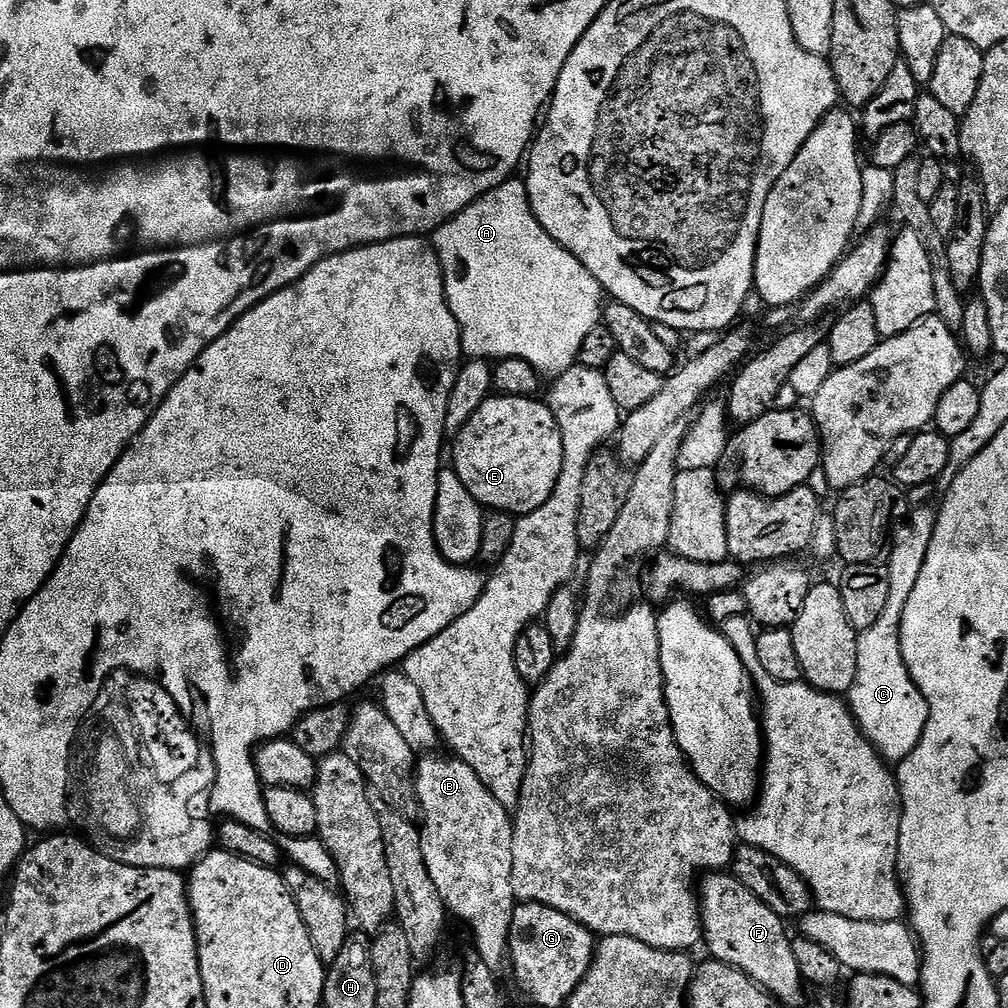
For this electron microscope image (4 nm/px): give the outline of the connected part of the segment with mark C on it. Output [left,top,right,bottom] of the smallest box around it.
[846,506,936,762]

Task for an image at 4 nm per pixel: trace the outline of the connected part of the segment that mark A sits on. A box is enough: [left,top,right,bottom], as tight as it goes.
[430,178,602,378]

